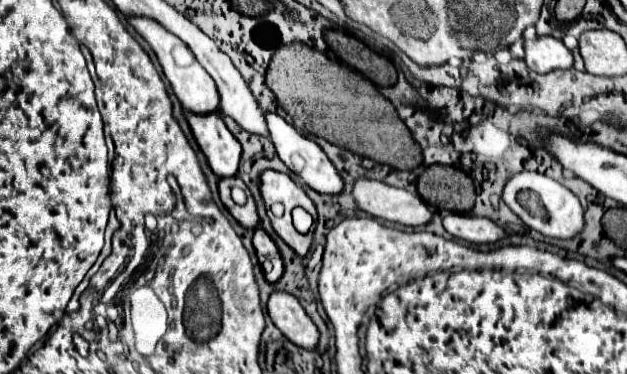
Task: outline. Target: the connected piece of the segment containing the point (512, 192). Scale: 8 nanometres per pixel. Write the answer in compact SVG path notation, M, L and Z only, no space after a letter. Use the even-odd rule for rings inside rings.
M524 171L514 175L508 185L504 187L502 195L504 203L524 221L526 227L554 239L574 239L582 229L584 229L584 209L578 201L578 197L560 185L558 181L534 173L534 171Z

